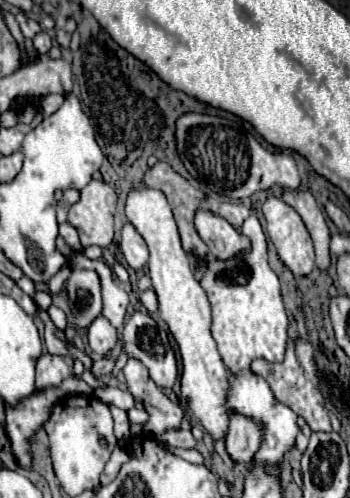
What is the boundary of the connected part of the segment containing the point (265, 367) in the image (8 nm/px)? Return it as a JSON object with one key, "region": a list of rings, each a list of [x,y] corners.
{"region":[[[304,338],[288,340],[286,358],[280,364],[256,360],[256,362],[252,362],[250,368],[252,368],[254,374],[262,376],[270,384],[276,400],[280,400],[286,406],[290,406],[298,416],[302,416],[308,422],[308,426],[312,430],[322,430],[322,432],[330,432],[332,430],[330,416],[328,416],[328,410],[324,406],[324,396],[322,396],[322,392],[318,388],[318,382],[316,382],[316,378],[318,378],[318,362],[316,362],[316,356],[314,356],[314,346],[308,340],[304,340]]]}

